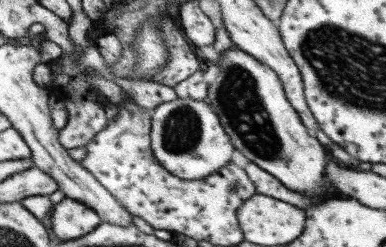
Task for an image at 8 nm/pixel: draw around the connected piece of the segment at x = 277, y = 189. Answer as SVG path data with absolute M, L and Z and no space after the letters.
M248 162L243 167L243 171L253 182L254 189L258 194L275 198L279 201L290 202L291 205L299 209L307 209L311 205L309 197L303 197L301 192L291 191L286 186L281 185L277 179L267 173L262 167Z

